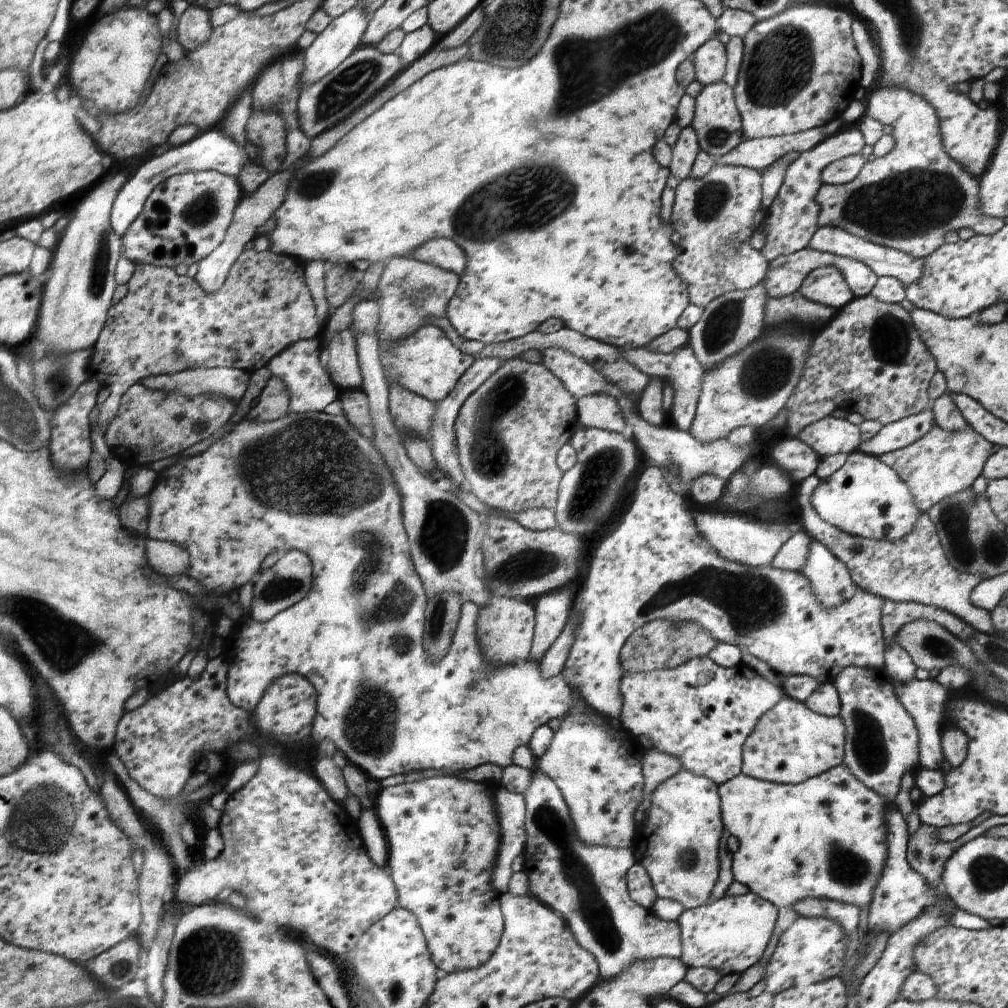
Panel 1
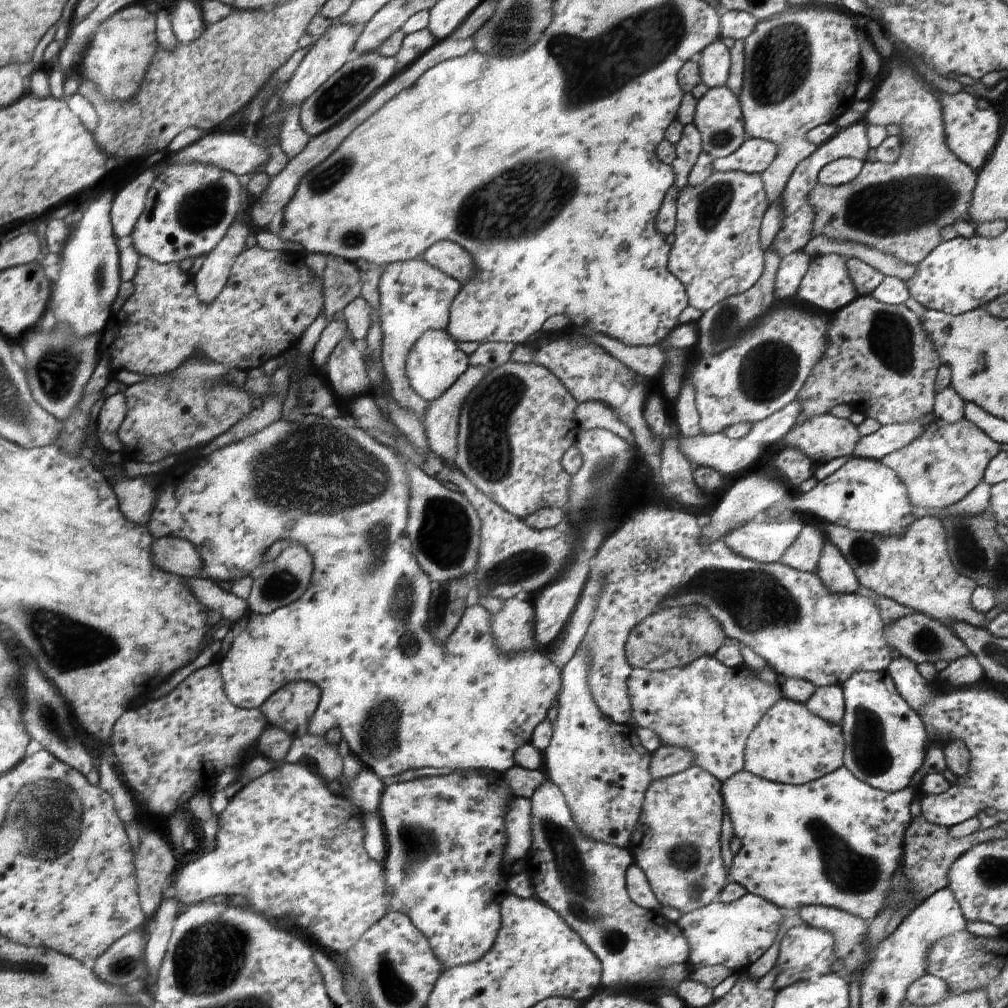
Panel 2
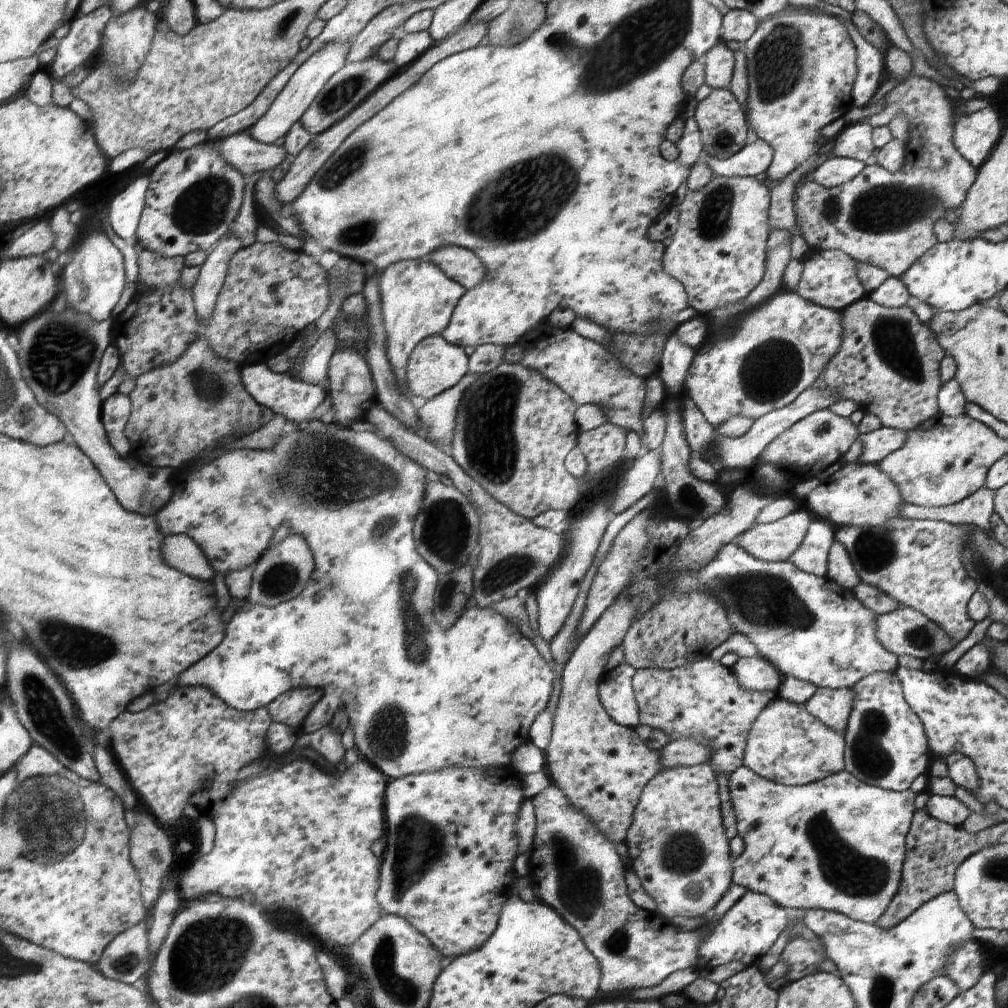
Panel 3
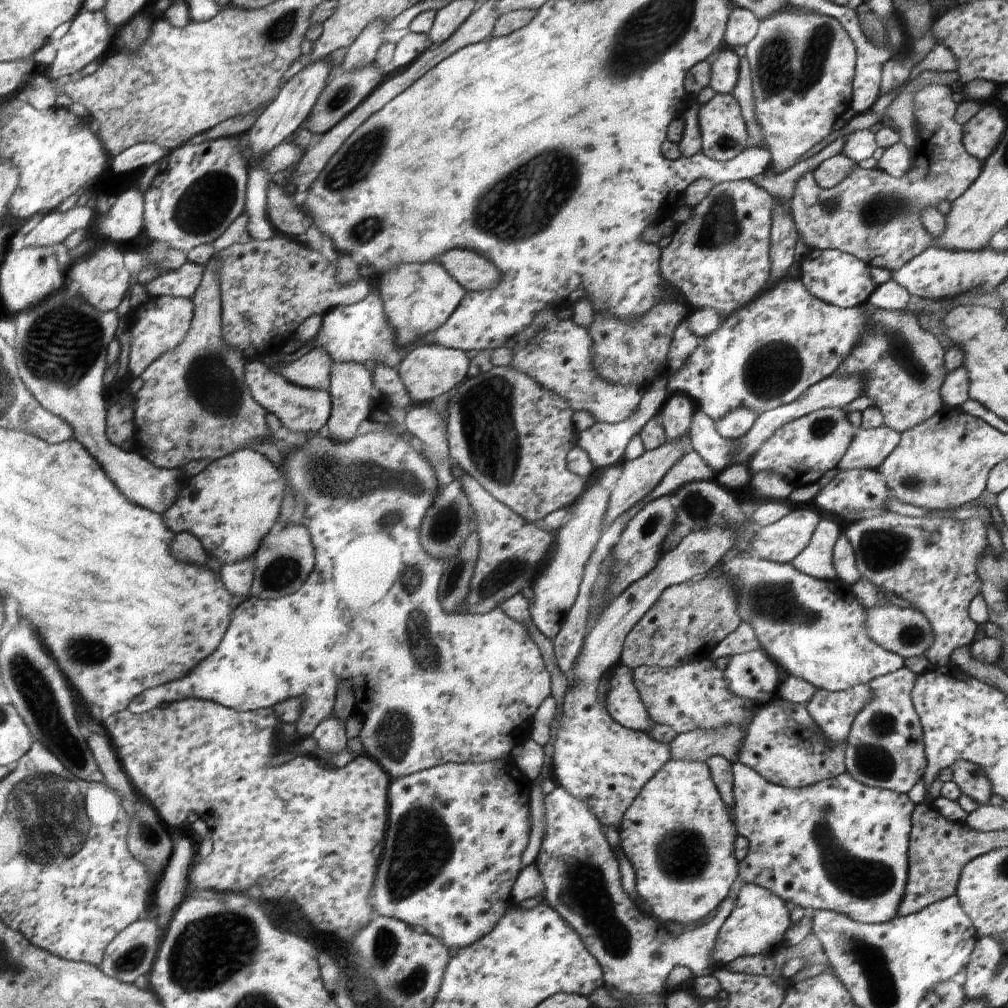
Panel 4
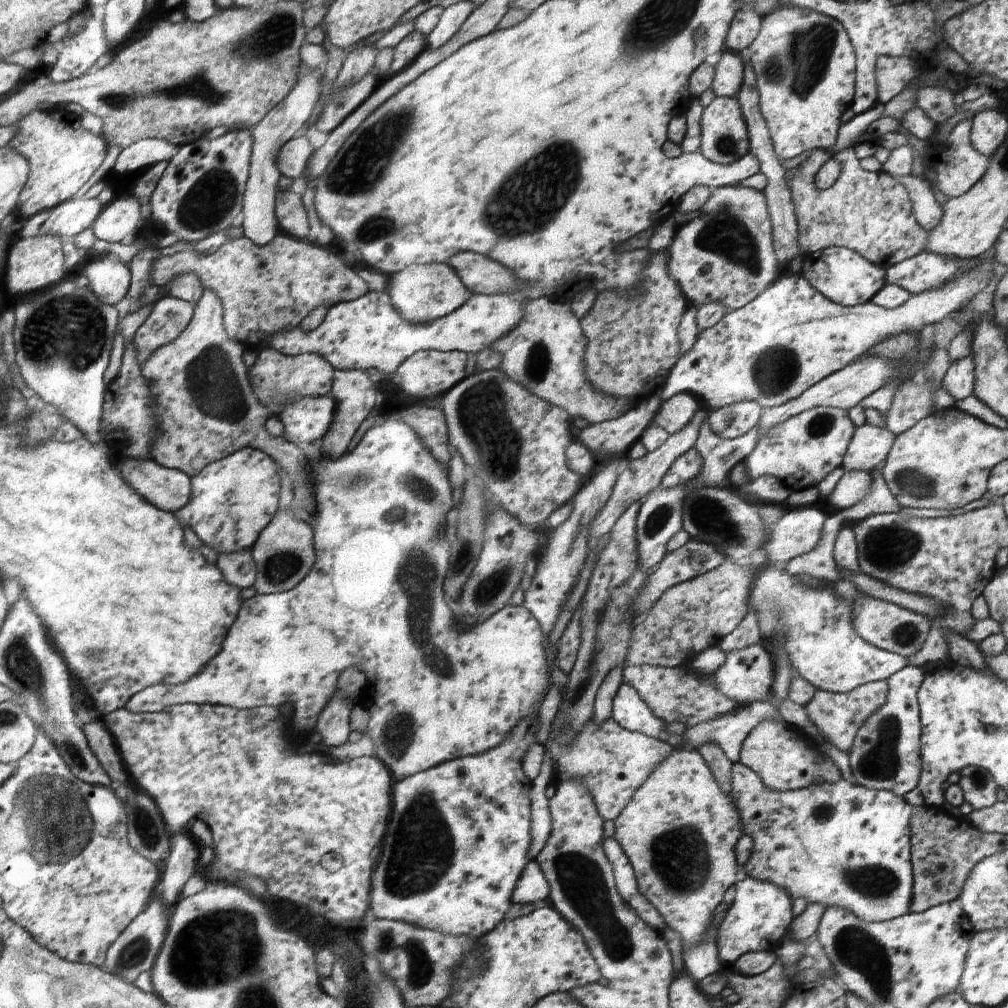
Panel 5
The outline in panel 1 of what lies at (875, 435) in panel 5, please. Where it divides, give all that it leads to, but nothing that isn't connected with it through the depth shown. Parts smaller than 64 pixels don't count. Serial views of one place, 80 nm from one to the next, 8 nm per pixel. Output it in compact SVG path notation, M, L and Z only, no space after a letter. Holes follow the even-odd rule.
M930 406L924 411L902 417L884 425L874 438L862 441L856 451L879 457L881 454L901 449L920 440L935 424Z

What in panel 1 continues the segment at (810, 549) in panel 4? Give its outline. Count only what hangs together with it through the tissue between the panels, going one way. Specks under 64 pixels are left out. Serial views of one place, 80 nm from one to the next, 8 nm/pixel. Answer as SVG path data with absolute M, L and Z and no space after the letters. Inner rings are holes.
M804 530L792 532L790 538L778 549L770 565L790 572L797 571L806 560L810 543L811 538Z

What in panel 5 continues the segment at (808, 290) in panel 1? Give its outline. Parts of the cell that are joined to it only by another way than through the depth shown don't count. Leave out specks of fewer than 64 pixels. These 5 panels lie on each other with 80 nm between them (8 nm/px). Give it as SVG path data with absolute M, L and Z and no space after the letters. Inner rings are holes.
M828 247L821 251L816 259L804 257L800 274L833 303L845 307L864 304L883 287L885 271L882 266L873 265L860 253L846 247Z

